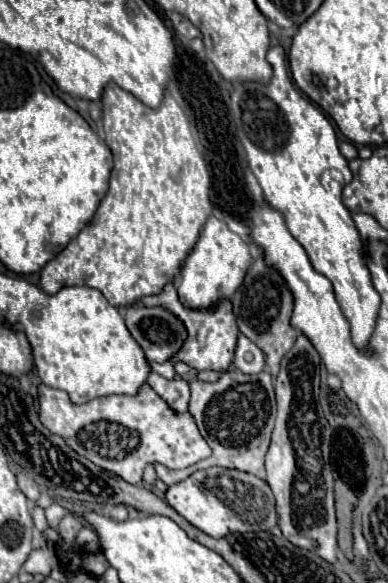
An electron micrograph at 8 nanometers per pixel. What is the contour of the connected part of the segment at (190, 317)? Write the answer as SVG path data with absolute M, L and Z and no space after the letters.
M169 283L161 295L155 297L145 297L141 299L141 303L145 305L163 305L167 309L171 309L177 317L181 317L187 325L189 337L187 337L187 345L173 357L173 361L185 361L189 367L201 371L201 369L209 369L209 371L227 371L233 363L233 353L235 353L235 345L237 345L237 337L239 337L239 329L235 323L235 315L231 311L231 303L229 301L221 301L211 313L195 313L191 309L183 309L183 305L179 305L177 299L177 289L173 287L173 283Z

